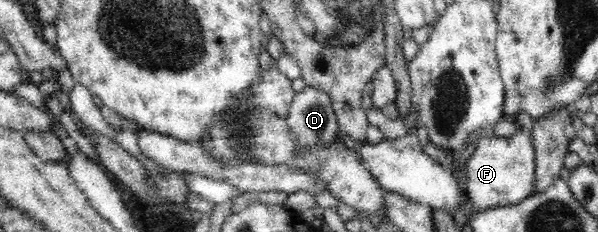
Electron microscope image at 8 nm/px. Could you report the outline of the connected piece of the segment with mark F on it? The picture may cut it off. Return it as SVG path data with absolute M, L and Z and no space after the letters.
M514 110L516 132L506 137L481 138L476 152L465 163L466 190L477 208L492 208L520 204L538 193L536 188L536 153L532 144L535 118L529 112Z

